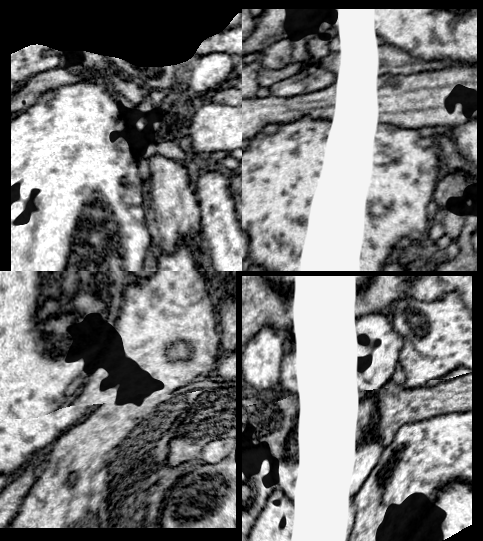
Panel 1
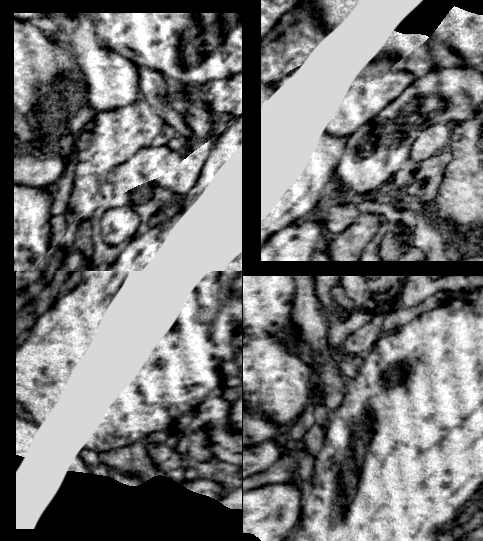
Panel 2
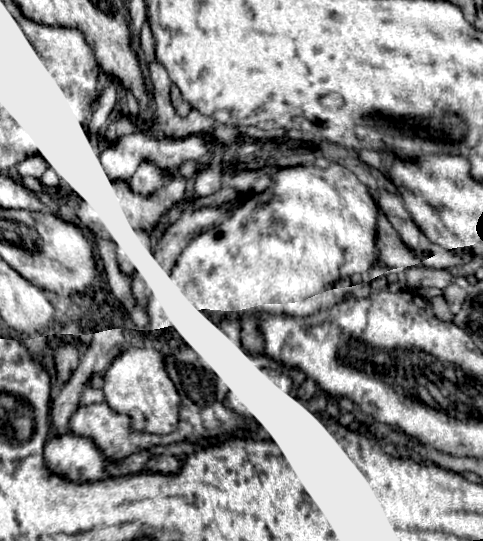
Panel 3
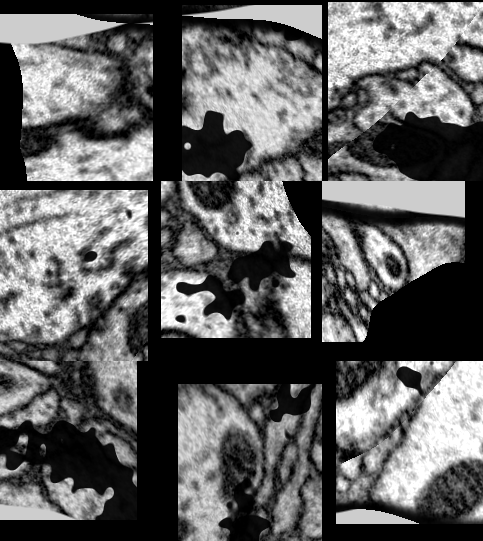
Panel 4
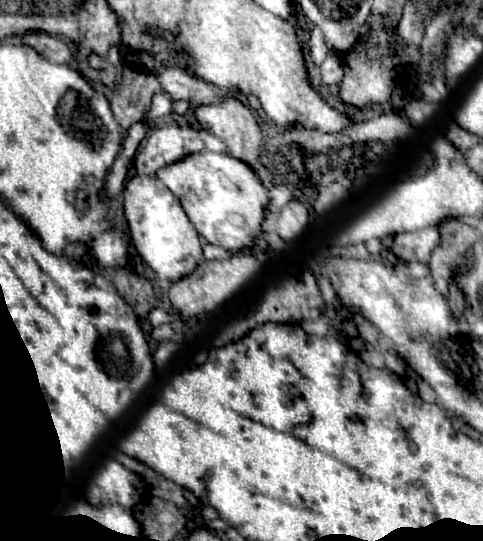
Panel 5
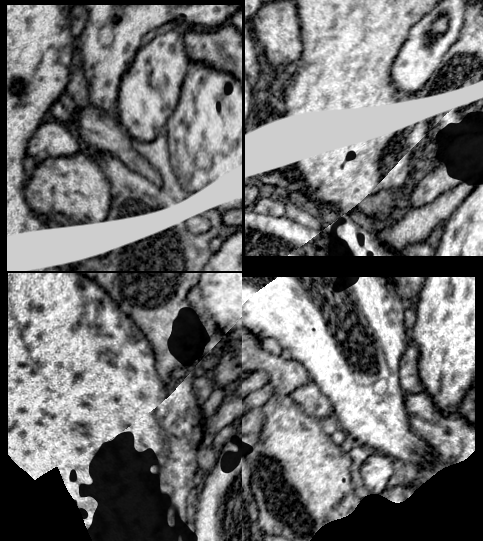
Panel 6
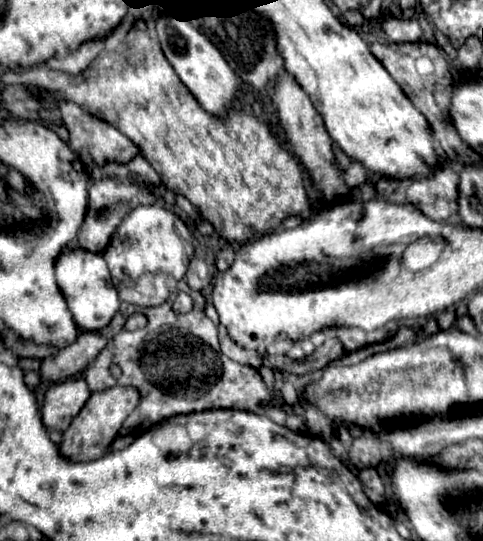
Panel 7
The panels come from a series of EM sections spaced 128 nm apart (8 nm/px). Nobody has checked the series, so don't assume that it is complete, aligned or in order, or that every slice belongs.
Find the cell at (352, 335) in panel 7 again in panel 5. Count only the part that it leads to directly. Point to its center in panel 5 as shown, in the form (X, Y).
(455, 236)

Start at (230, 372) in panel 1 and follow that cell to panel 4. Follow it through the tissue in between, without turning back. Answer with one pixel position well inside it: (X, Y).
(284, 465)

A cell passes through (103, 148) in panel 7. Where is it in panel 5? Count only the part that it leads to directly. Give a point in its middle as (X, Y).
(231, 119)

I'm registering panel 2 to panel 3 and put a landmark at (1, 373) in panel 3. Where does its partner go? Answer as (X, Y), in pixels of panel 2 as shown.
(224, 59)

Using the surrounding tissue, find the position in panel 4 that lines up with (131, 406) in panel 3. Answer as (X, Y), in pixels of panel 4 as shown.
(434, 98)

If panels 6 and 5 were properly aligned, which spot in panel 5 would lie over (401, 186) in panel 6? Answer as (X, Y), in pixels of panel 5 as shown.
(383, 104)

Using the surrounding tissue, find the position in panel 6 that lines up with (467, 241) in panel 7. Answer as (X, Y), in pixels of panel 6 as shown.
(414, 417)

